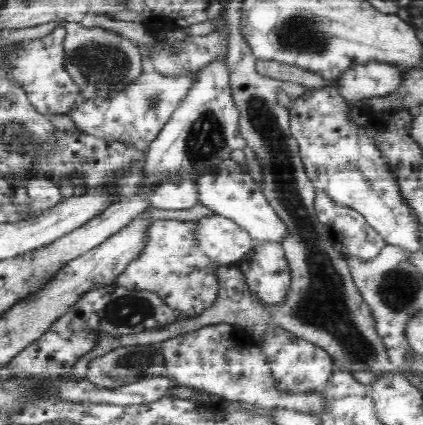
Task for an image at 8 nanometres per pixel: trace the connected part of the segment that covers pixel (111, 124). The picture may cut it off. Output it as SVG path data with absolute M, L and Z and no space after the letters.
M150 56L142 58L142 72L136 81L122 93L110 100L83 100L74 112L73 121L88 135L106 141L116 141L134 147L137 151L145 152L151 142L161 133L164 125L172 118L178 105L196 88L200 80L201 70L194 70L188 74L174 74L168 76L156 70Z

